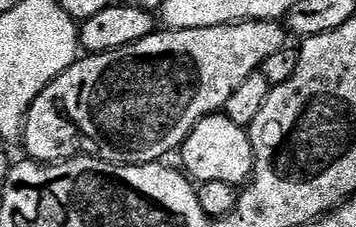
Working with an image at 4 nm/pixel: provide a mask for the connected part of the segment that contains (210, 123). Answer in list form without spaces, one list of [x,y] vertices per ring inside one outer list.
[[[213,114],[202,118],[190,130],[183,144],[178,149],[178,157],[184,165],[183,171],[193,181],[205,184],[206,182],[226,182],[243,186],[252,179],[254,166],[254,150],[247,131],[230,122],[230,118],[223,114]]]

